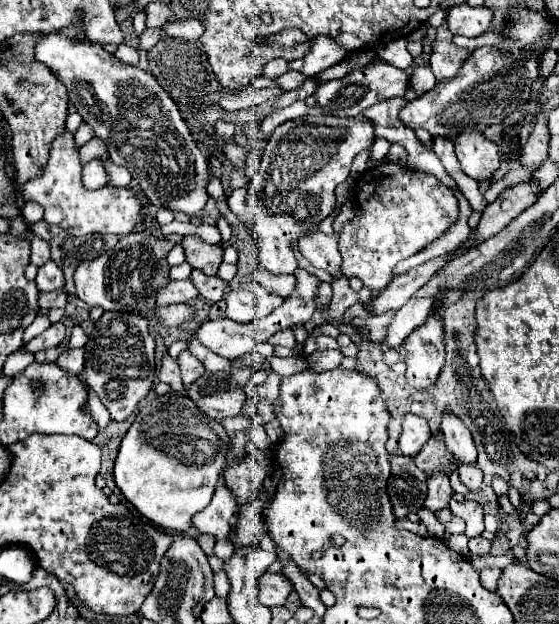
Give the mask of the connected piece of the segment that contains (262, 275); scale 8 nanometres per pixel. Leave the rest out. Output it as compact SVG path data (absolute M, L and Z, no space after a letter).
M261 268L257 270L255 280L257 280L265 290L279 294L283 300L287 300L289 294L291 294L291 292L295 290L295 286L297 286L297 278L295 278L293 274L289 274L289 276L273 276L273 274L269 274L267 270L261 270Z

